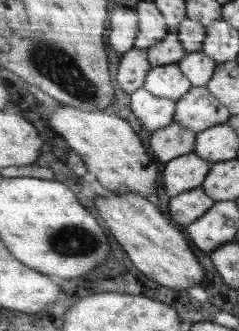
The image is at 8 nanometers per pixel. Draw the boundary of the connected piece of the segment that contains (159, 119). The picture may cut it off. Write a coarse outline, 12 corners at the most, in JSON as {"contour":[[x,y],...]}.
{"contour":[[141,87],[131,111],[147,135],[175,122],[176,102]]}

